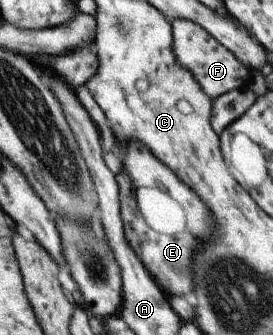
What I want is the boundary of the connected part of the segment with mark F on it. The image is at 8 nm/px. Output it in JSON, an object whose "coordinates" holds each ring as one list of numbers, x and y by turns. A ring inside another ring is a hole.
{"coordinates":[[176,18,173,27,173,52,182,67,189,69,200,87,210,99,216,99,232,90,248,86,250,70,228,51,213,35,210,35,199,23,184,18]]}

